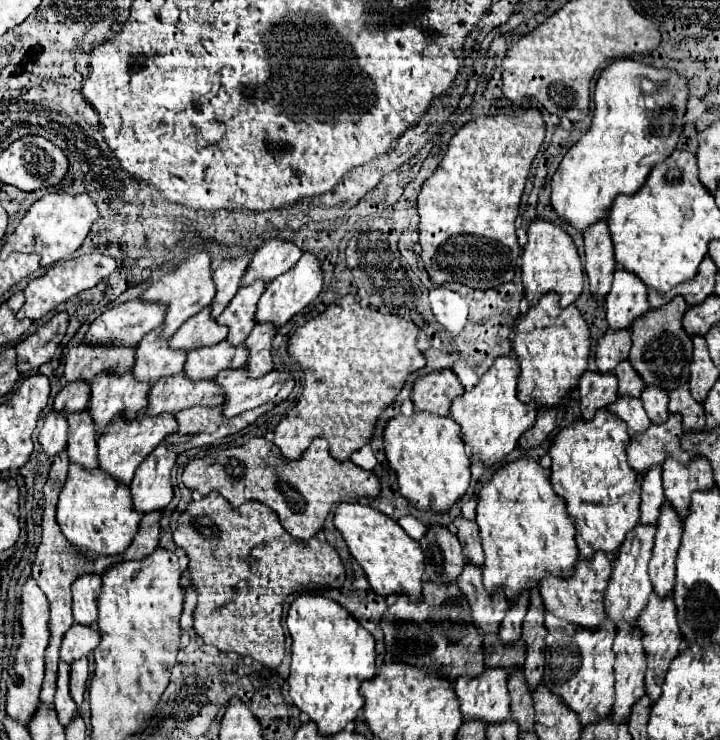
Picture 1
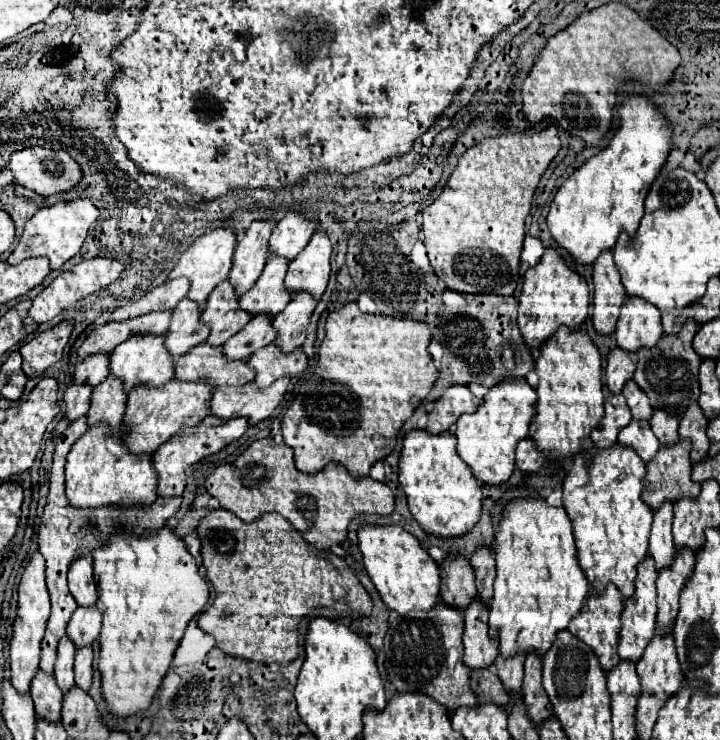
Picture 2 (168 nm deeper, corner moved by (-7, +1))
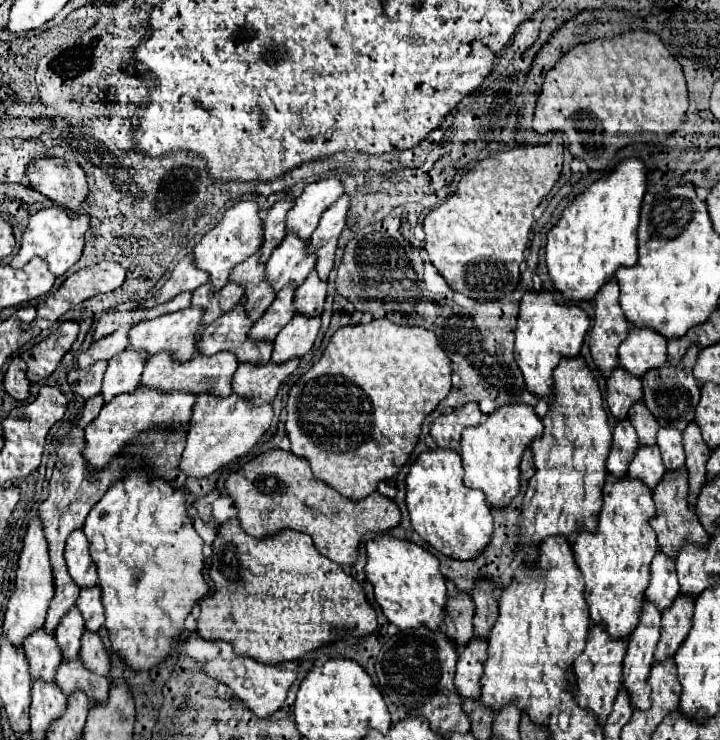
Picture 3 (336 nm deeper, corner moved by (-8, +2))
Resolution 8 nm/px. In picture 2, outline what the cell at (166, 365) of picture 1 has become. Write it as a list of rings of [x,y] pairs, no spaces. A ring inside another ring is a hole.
[[[184,298],[174,310],[170,326],[164,334],[164,346],[172,354],[172,358],[180,358],[190,348],[206,342],[208,328],[198,322],[202,308],[192,300]]]

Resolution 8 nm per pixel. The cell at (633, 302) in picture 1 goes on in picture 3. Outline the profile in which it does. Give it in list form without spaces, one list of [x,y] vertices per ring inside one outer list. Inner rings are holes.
[[[629,329],[627,339],[619,347],[619,363],[629,375],[641,379],[643,373],[659,369],[659,365],[667,363],[667,341],[663,341],[663,337],[651,329]]]

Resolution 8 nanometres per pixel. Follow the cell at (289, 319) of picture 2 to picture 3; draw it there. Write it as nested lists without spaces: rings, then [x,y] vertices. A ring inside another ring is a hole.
[[[313,271],[295,293],[297,313],[307,317],[319,317],[323,313],[323,303],[327,295],[327,281],[321,281]]]

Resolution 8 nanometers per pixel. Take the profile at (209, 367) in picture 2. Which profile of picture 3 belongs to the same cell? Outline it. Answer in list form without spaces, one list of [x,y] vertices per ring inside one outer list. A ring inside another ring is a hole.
[[[235,305],[203,329],[197,341],[199,353],[215,355],[219,351],[231,351],[239,363],[267,363],[271,359],[271,341],[251,341],[249,331],[253,323],[255,321],[247,321],[243,305]]]

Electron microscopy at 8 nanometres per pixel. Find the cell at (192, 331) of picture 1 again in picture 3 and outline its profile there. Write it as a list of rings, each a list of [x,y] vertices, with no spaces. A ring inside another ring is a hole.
[[[259,251],[247,257],[241,265],[237,265],[229,277],[233,283],[241,283],[247,287],[245,291],[245,305],[247,305],[247,315],[249,319],[257,321],[265,309],[273,303],[277,297],[275,289],[267,285],[267,275],[265,275],[265,265],[259,263]]]

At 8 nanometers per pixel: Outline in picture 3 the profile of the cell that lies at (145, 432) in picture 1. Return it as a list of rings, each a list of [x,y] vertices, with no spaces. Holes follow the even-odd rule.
[[[231,351],[215,353],[211,357],[195,355],[187,363],[179,363],[175,357],[171,357],[171,353],[155,353],[155,357],[151,357],[145,365],[141,385],[161,389],[161,391],[171,391],[171,389],[193,391],[197,395],[203,391],[211,391],[221,397],[227,397],[231,393],[231,377],[237,367],[239,367],[239,361],[235,361],[235,355]]]

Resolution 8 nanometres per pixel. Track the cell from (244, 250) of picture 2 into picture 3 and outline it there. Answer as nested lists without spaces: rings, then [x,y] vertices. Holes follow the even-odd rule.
[[[281,199],[267,211],[267,217],[265,217],[265,223],[263,223],[263,229],[265,229],[263,245],[259,249],[261,251],[261,259],[259,259],[261,263],[267,263],[273,249],[287,235],[287,231],[285,231],[285,215],[287,215],[287,211],[291,207],[293,207],[293,199]]]

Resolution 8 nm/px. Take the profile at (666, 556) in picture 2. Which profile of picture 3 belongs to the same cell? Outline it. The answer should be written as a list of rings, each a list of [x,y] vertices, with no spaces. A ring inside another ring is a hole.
[[[657,553],[651,565],[651,583],[647,587],[647,601],[653,603],[659,611],[671,607],[675,597],[679,595],[679,583],[675,575],[675,559]]]

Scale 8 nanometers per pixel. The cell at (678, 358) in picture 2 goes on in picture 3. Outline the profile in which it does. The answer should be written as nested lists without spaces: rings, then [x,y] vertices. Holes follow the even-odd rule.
[[[691,345],[691,349],[685,353],[681,365],[673,367],[673,365],[665,365],[661,369],[649,371],[641,381],[643,381],[643,401],[649,407],[649,411],[655,415],[655,419],[659,421],[659,425],[667,425],[667,427],[675,427],[675,429],[685,429],[693,417],[695,417],[695,405],[699,403],[699,383],[693,377],[693,367],[697,361],[697,353],[701,349],[697,345]]]

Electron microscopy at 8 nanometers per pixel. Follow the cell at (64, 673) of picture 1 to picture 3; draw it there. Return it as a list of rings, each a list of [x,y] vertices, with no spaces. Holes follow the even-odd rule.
[[[73,605],[67,611],[67,617],[63,617],[63,621],[59,621],[59,627],[55,631],[65,659],[75,659],[79,655],[79,641],[81,641],[83,631],[85,631],[83,629],[83,615]]]

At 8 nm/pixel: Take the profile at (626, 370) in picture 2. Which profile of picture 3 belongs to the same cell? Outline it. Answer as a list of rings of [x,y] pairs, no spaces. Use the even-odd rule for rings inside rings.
[[[617,367],[607,379],[607,407],[617,421],[623,421],[631,405],[635,405],[635,401],[641,401],[641,397],[641,381],[627,375],[627,371],[623,371],[621,367]]]

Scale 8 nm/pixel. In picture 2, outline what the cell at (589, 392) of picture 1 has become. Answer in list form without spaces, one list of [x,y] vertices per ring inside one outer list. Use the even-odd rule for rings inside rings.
[[[606,392],[606,400],[604,400],[604,416],[600,420],[600,424],[592,430],[590,438],[594,440],[594,444],[598,448],[608,448],[616,442],[618,432],[632,420],[630,408],[626,406],[626,400],[622,398],[622,394],[614,394],[614,392]]]

